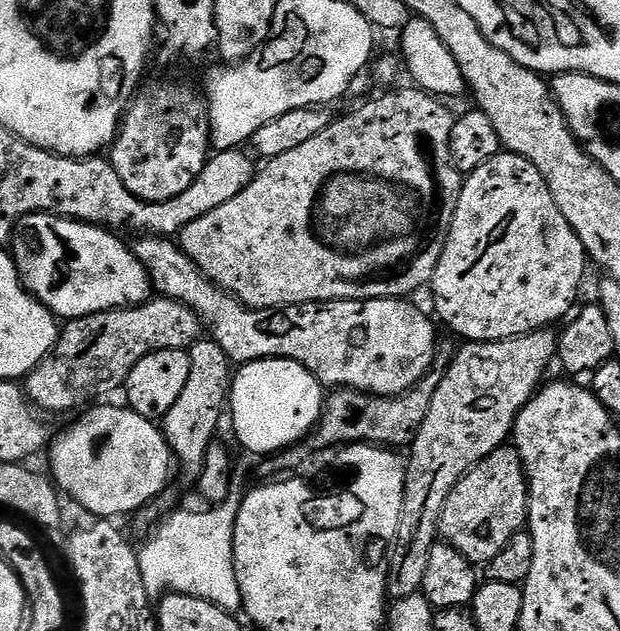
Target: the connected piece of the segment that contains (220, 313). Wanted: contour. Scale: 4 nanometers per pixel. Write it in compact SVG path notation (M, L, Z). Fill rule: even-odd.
M139 236L133 242L133 249L137 260L141 260L141 264L146 268L148 276L151 278L151 285L162 297L171 298L175 302L179 302L183 306L191 307L192 312L199 317L200 323L209 333L210 341L216 342L225 352L227 361L232 364L246 364L248 362L256 362L258 358L284 358L285 360L293 360L297 364L301 364L309 371L312 376L318 380L319 385L324 388L346 388L348 390L362 390L365 394L377 394L381 398L391 398L395 394L404 394L405 391L411 390L420 382L427 371L435 364L435 355L437 347L435 347L435 326L432 315L426 314L423 310L418 310L411 303L411 300L401 298L378 298L377 300L345 300L344 302L306 302L305 304L297 304L296 306L274 306L271 310L255 310L252 306L245 305L239 301L233 294L221 289L215 282L209 281L199 269L196 262L190 256L183 253L182 249L170 237L167 236Z

